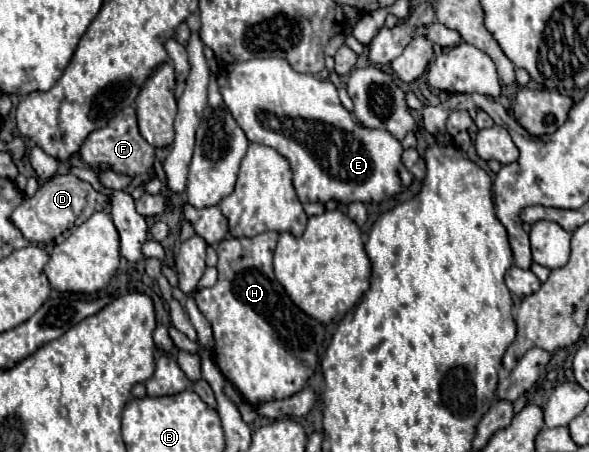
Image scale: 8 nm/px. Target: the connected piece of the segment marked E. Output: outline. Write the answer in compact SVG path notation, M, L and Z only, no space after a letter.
M267 57L249 59L229 65L219 75L219 87L225 105L233 113L239 127L245 131L249 141L269 145L289 159L293 169L293 187L301 203L325 203L337 199L343 203L381 203L403 191L403 181L399 175L401 143L389 133L379 129L365 129L355 117L341 105L337 97L337 87L331 81L315 79L307 73L297 73L291 69L287 59Z

